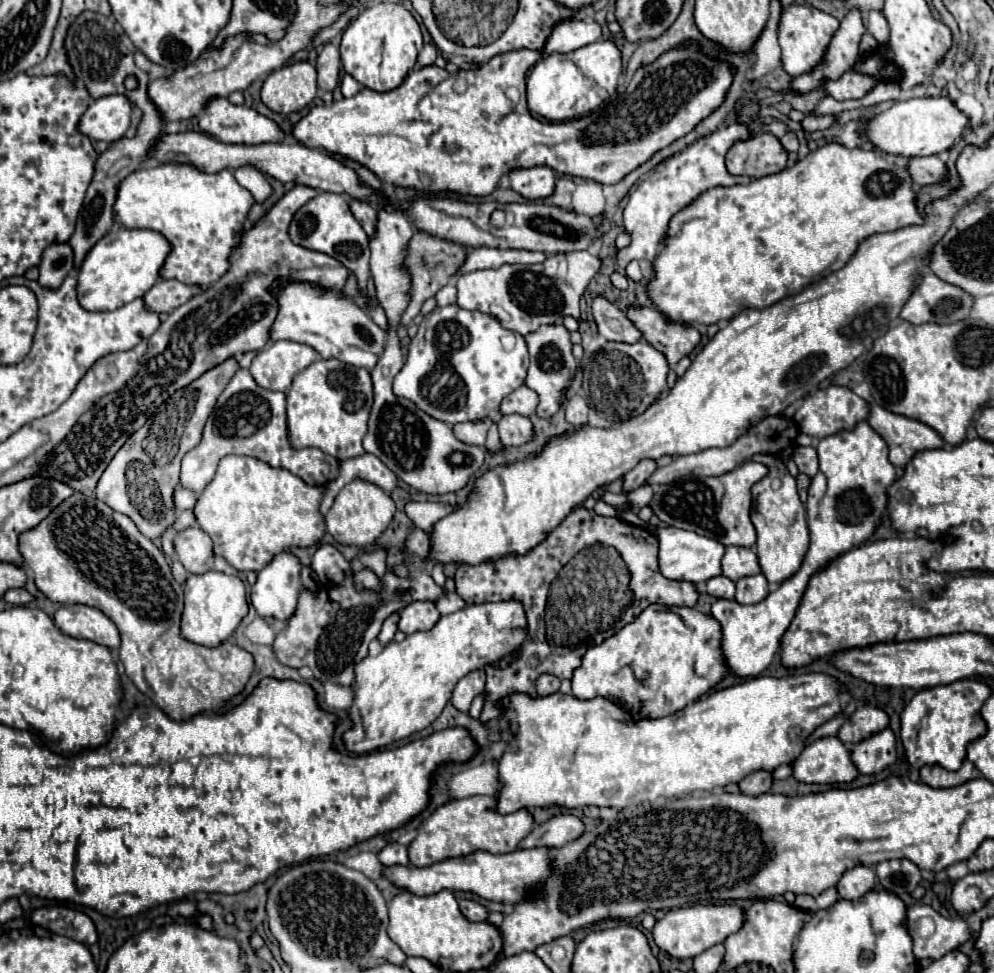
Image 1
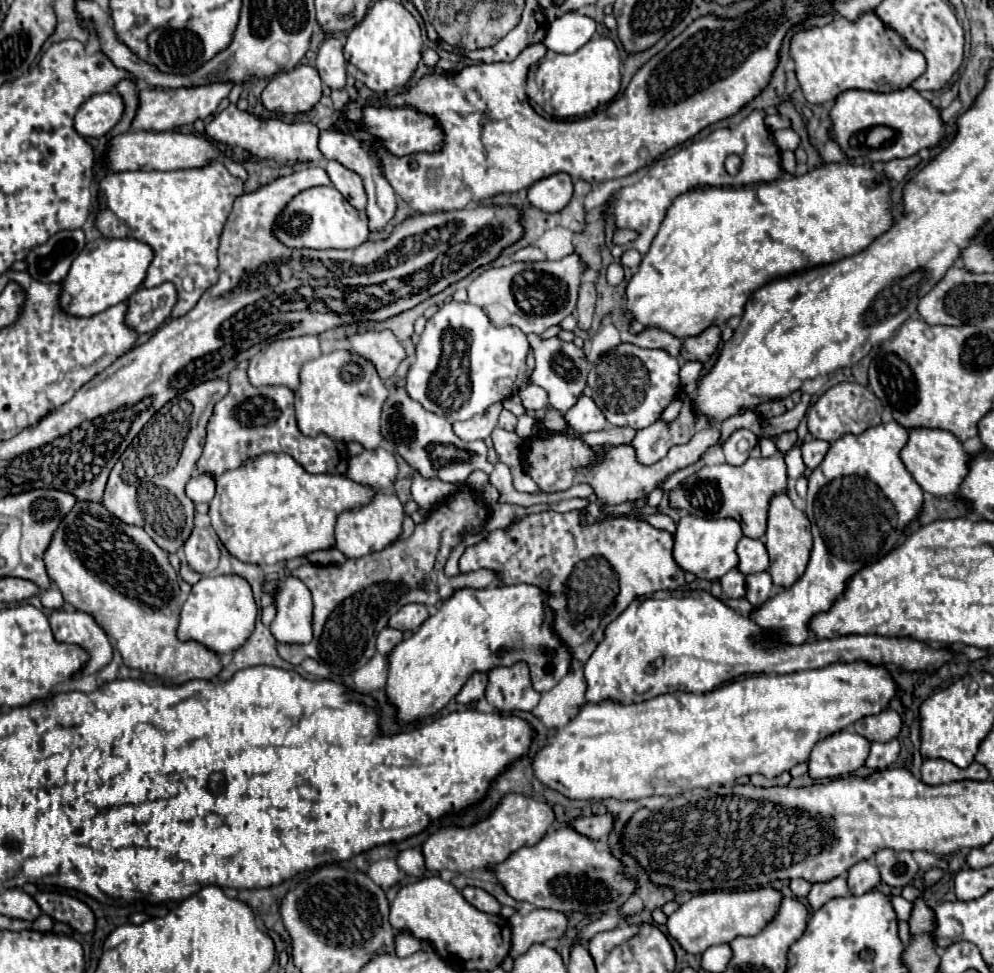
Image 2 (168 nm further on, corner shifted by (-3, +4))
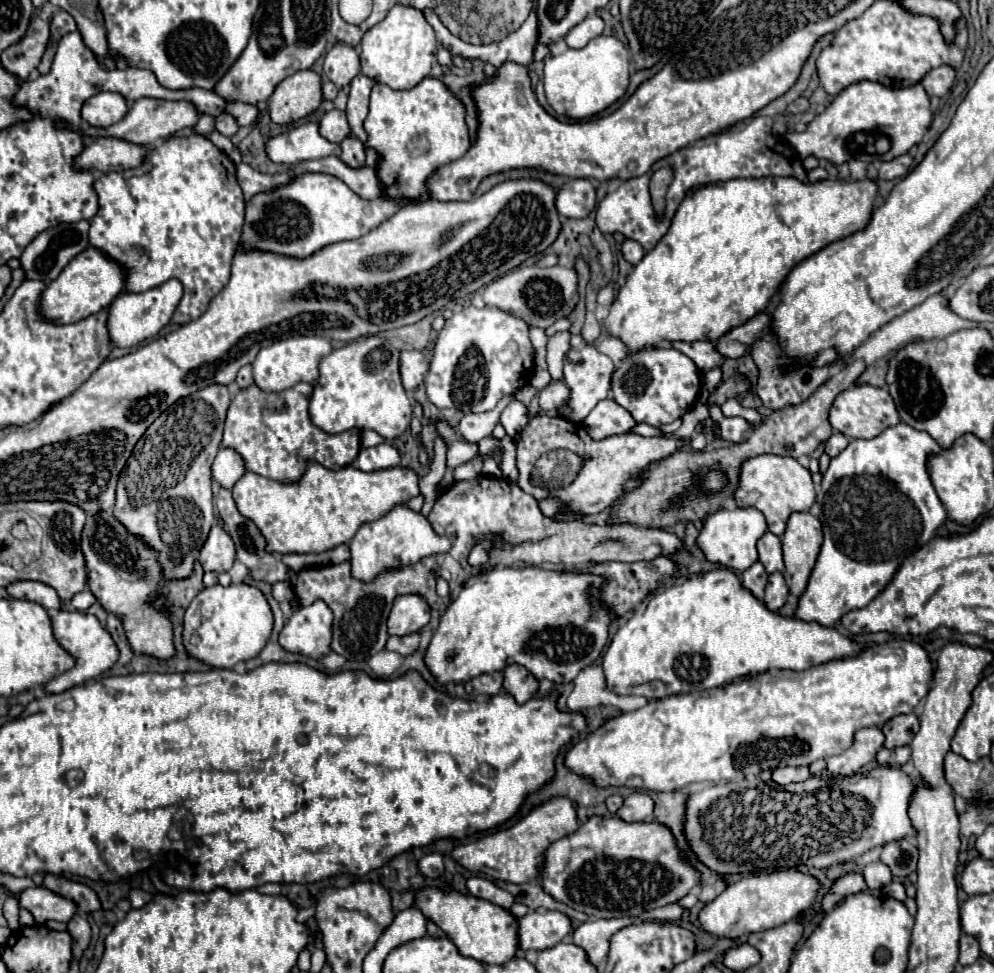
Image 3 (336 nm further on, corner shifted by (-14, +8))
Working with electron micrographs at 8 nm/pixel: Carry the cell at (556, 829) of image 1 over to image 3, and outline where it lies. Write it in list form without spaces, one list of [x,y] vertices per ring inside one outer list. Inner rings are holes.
[[[634,792],[624,800],[624,806],[618,810],[618,816],[626,822],[644,822],[652,820],[654,802],[644,792]]]

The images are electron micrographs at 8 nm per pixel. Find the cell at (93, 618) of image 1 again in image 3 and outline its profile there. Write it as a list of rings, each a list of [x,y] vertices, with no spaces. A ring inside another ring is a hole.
[[[58,610],[52,616],[52,632],[56,642],[60,642],[60,646],[72,654],[74,658],[74,666],[72,670],[66,670],[64,674],[58,674],[56,678],[48,680],[44,684],[46,694],[60,694],[64,690],[70,690],[72,686],[80,686],[88,680],[94,680],[96,676],[100,676],[102,672],[106,672],[118,658],[118,650],[114,640],[110,638],[110,634],[102,628],[102,624],[96,620],[96,616],[86,614],[86,612],[70,612],[70,610]]]

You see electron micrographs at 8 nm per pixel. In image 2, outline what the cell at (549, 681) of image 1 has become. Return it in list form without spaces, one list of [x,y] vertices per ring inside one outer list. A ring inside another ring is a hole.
[[[515,584],[515,586],[493,586],[485,590],[459,590],[451,598],[447,598],[439,612],[429,616],[421,628],[407,640],[399,642],[389,654],[389,672],[385,694],[389,704],[395,708],[397,724],[413,724],[417,720],[429,718],[439,712],[467,682],[473,672],[489,672],[497,666],[513,666],[519,660],[525,660],[531,670],[533,688],[537,692],[549,692],[559,684],[563,676],[569,674],[569,652],[555,636],[551,622],[553,616],[543,602],[547,598],[537,586],[529,584]]]

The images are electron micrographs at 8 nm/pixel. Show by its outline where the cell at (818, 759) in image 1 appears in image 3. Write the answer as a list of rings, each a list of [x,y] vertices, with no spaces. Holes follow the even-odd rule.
[[[864,728],[854,736],[854,744],[842,754],[830,756],[826,760],[826,768],[832,774],[850,776],[856,774],[864,764],[876,758],[876,752],[884,746],[884,734],[880,728]]]

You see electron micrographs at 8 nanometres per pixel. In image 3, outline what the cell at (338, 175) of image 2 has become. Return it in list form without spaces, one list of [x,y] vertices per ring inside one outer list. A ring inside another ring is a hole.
[[[354,134],[344,138],[344,142],[340,146],[342,146],[342,154],[340,154],[342,162],[346,162],[348,166],[354,166],[354,168],[364,166],[364,158],[366,158],[364,144]]]

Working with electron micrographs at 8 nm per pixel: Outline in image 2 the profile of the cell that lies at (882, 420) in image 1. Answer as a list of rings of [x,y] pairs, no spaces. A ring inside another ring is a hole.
[[[909,428],[909,440],[899,452],[901,462],[911,472],[915,482],[935,494],[935,496],[949,496],[955,494],[963,478],[967,476],[967,460],[969,454],[963,452],[961,442],[947,430],[935,430],[935,428]]]

